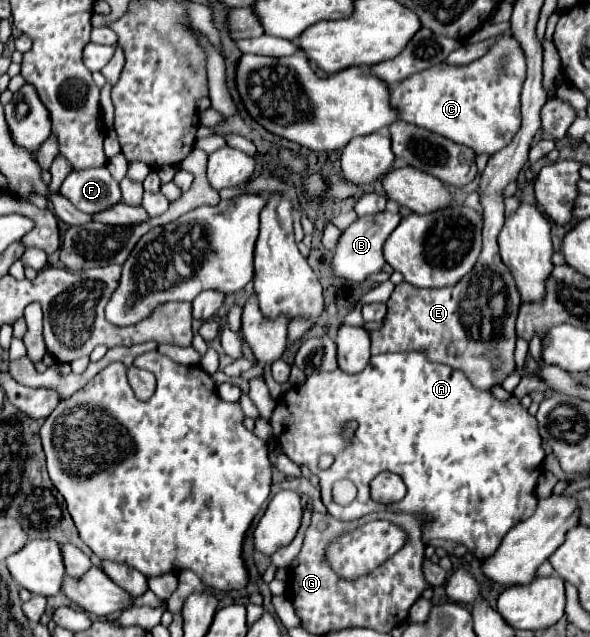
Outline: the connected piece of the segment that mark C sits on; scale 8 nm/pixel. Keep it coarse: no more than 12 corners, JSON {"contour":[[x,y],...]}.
{"contour":[[495,38],[465,66],[391,90],[399,120],[491,156],[521,126],[525,52]]}

